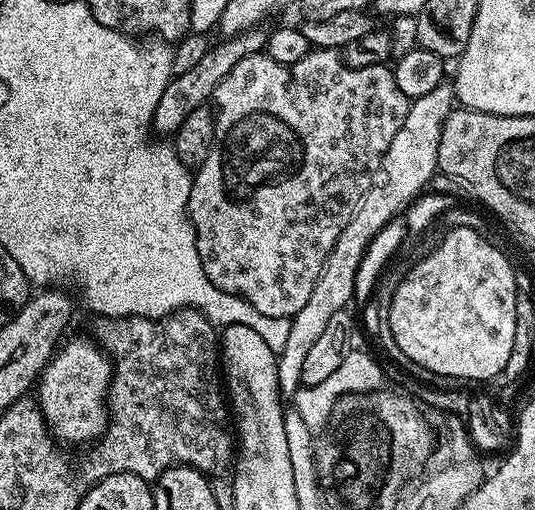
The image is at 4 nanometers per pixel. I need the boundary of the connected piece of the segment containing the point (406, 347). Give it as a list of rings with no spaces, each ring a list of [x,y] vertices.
[[[460,227],[454,231],[448,231],[441,238],[441,244],[427,257],[423,257],[423,261],[419,261],[405,274],[399,289],[391,292],[389,321],[391,333],[394,335],[396,350],[410,364],[416,365],[422,372],[428,373],[430,376],[442,377],[441,375],[446,375],[449,378],[446,380],[449,381],[461,381],[457,379],[485,379],[485,381],[491,381],[501,372],[503,365],[507,365],[507,357],[511,357],[511,349],[515,345],[515,321],[517,320],[517,296],[519,294],[517,275],[513,272],[513,267],[509,264],[508,257],[491,240],[484,239],[485,237],[482,232],[470,227]]]

